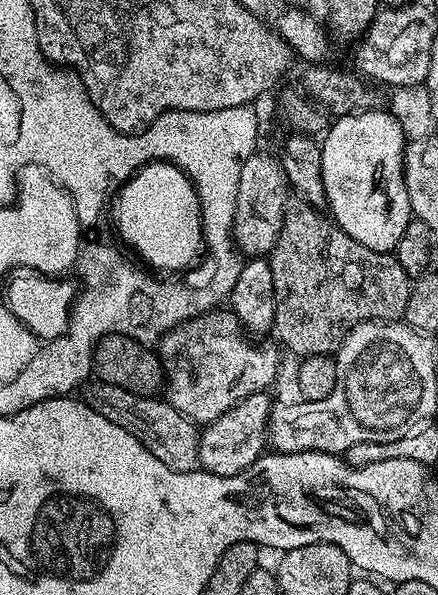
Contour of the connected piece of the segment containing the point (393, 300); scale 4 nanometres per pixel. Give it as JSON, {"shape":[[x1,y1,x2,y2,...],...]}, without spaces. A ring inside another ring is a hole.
{"shape":[[303,198,289,199,280,236,267,261,274,274,276,291,274,333,296,358,339,353,340,343,348,337,348,331,367,320,399,321,412,293,410,278,392,252,362,246,362,242,350,238,350,234,341,230,323,211,313,208]]}

